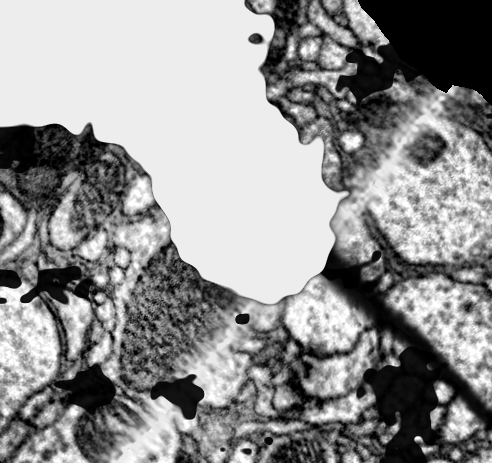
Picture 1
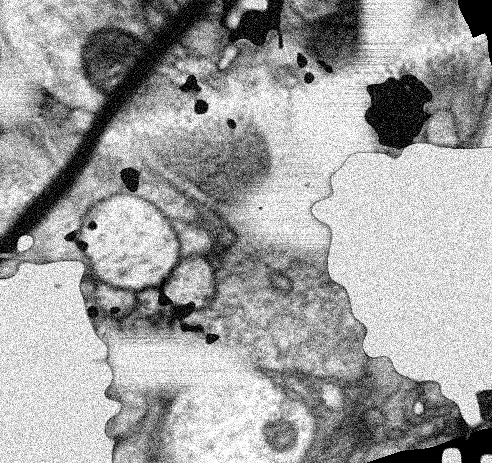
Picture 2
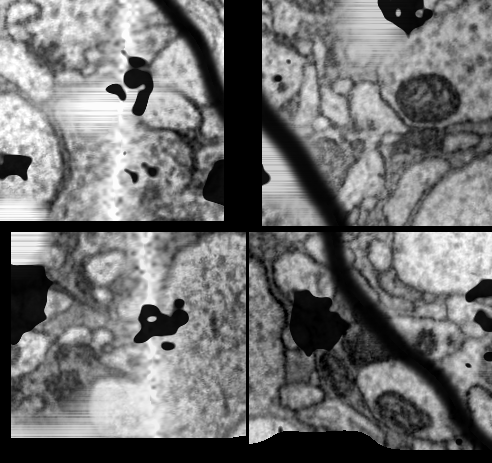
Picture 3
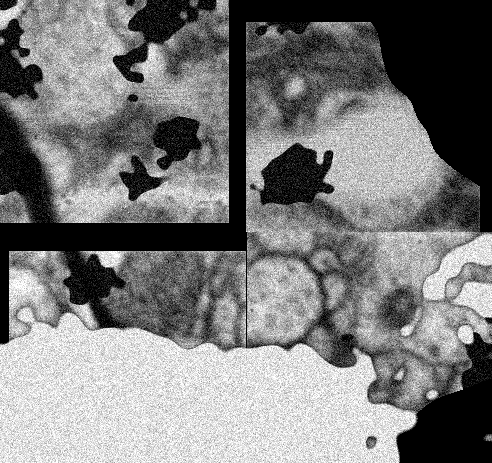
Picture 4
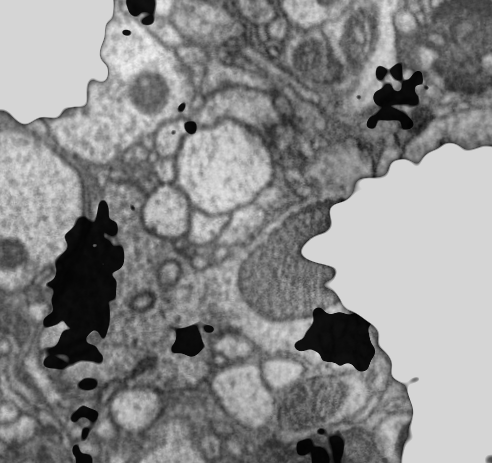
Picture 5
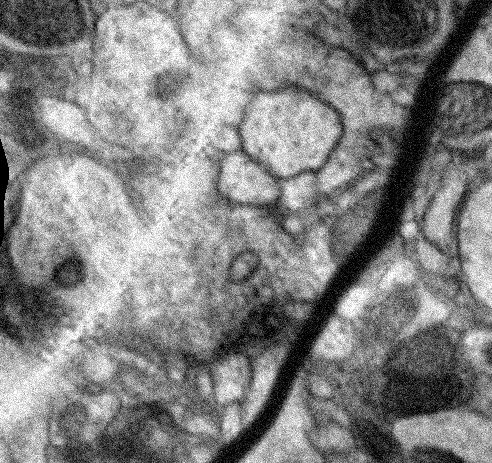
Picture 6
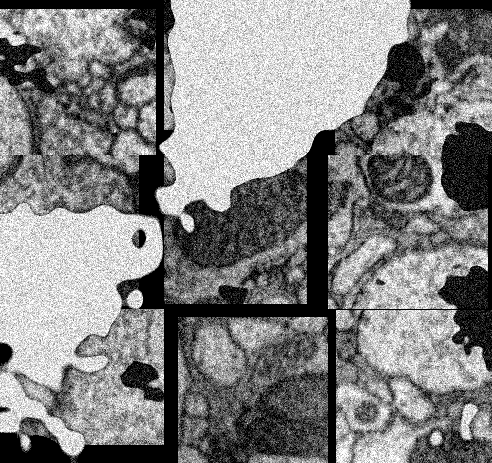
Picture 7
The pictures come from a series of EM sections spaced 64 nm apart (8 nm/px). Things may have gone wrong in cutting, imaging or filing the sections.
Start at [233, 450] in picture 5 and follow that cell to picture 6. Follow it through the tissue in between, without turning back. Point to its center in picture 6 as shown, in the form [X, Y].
[320, 387]

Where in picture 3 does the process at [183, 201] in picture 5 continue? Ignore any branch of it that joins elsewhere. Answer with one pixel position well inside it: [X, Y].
[164, 109]

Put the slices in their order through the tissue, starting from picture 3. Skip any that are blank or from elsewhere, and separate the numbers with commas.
3, 7, 6, 4, 2, 1, 5

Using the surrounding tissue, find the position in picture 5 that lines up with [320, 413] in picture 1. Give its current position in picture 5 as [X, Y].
[278, 86]

